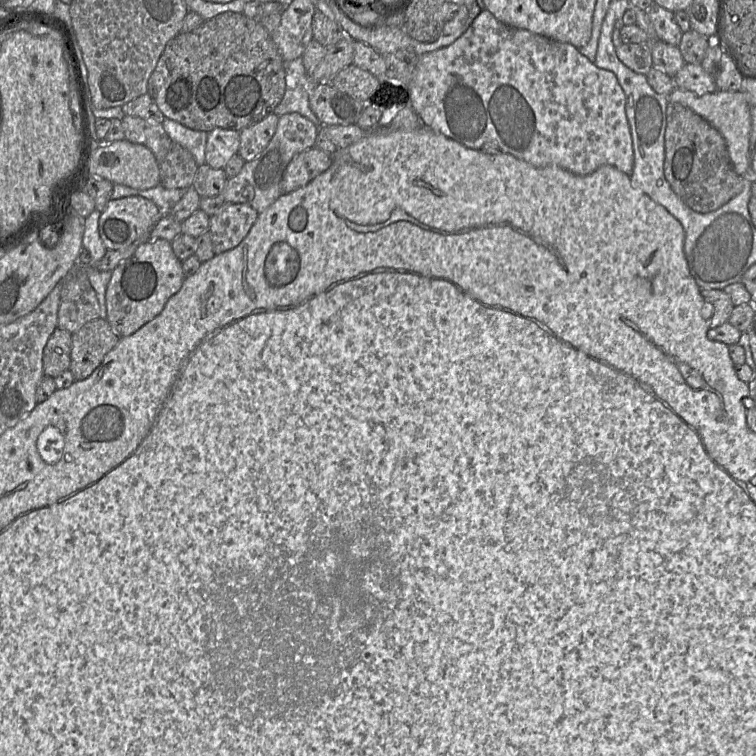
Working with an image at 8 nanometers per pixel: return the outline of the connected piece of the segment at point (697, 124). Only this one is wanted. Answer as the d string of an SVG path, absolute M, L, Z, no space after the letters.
M668 103L666 120L664 175L689 208L698 213L709 213L742 191L744 178L735 172L726 142L716 128L679 103Z

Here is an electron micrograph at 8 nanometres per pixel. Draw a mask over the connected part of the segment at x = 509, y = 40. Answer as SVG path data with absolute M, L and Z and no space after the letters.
M482 9L467 30L452 44L425 53L418 57L416 70L408 84L410 104L421 118L424 126L453 139L467 148L481 150L486 144L498 144L502 153L511 154L535 167L559 166L569 172L585 176L604 165L610 165L631 175L634 168L634 152L630 125L626 116L626 95L616 75L597 67L579 49L570 43L563 43L524 29L504 24L487 9Z

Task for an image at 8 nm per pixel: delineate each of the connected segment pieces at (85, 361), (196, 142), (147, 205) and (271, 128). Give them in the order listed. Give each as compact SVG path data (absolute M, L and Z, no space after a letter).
M101 318L87 322L73 333L69 370L75 381L88 378L119 339L108 321Z
M167 117L162 122L162 126L173 142L179 143L193 155L198 166L206 163L205 150L208 132L190 129Z
M141 196L111 199L99 217L99 234L107 250L118 250L130 246L145 233L150 233L161 217L158 206Z
M271 113L261 121L240 131L239 155L246 161L253 160L269 144L276 132L279 116Z

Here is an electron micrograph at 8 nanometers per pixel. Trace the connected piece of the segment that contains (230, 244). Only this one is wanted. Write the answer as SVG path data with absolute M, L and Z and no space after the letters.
M227 204L210 217L211 234L215 255L238 246L247 236L259 213L248 204Z

